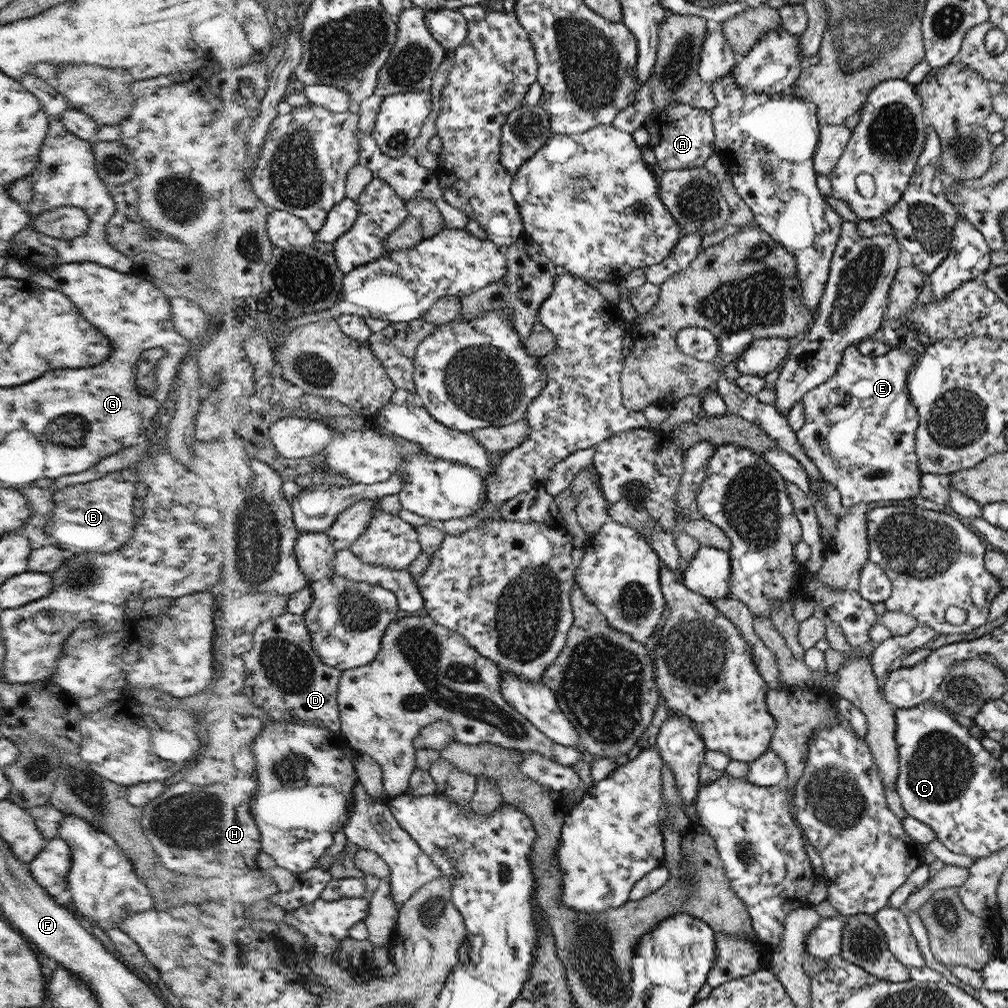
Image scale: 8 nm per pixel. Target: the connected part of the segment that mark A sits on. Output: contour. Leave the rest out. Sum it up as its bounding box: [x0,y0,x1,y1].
[643,104,715,171]

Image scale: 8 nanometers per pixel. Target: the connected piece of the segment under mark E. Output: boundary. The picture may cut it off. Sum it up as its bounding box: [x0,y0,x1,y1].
[797,345,920,508]

